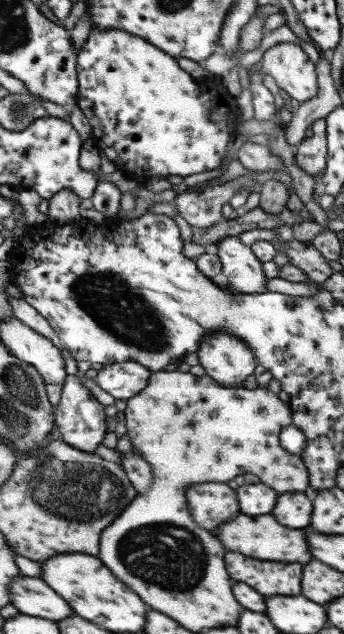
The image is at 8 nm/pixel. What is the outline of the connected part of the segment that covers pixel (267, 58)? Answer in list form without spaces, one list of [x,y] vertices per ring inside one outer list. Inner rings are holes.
[[[279,42],[262,53],[258,67],[274,79],[292,99],[306,101],[317,92],[315,66],[300,46],[291,42]]]

